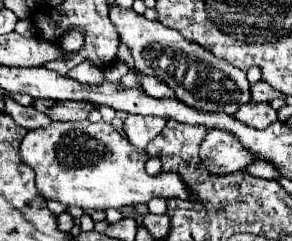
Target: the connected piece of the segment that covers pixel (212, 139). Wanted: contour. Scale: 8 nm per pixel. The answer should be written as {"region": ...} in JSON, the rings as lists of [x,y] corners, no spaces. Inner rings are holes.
{"region":[[[211,130],[201,142],[201,162],[211,174],[223,176],[239,172],[255,160],[257,156],[227,130]]]}

